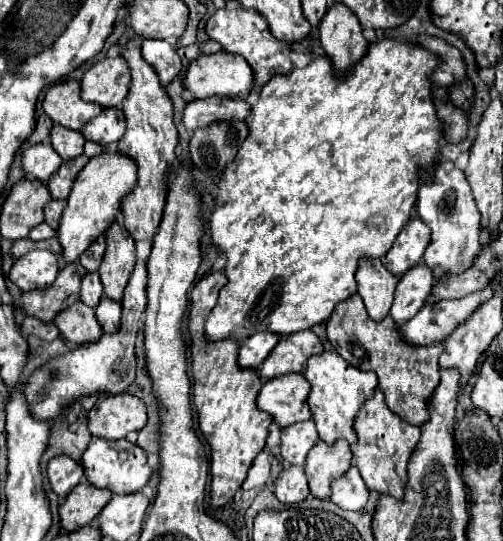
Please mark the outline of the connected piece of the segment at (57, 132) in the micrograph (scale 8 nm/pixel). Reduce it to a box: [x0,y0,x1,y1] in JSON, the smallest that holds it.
[51,125,85,161]

